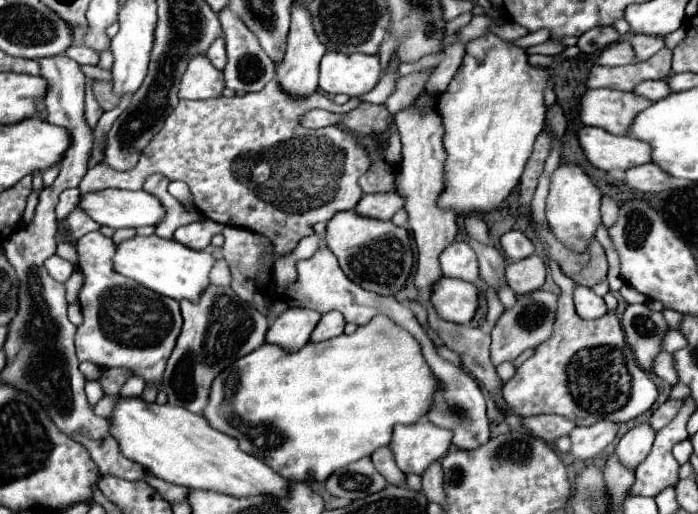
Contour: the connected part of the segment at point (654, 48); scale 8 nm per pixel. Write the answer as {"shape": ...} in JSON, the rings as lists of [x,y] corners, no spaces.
{"shape":[[[631,35],[631,47],[635,51],[637,61],[647,61],[651,55],[655,55],[663,47],[663,37]]]}

